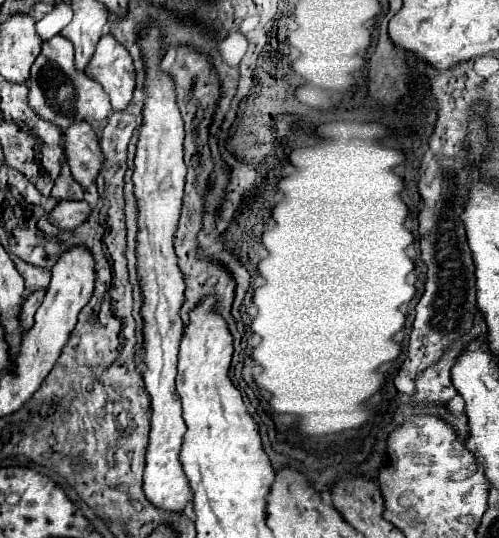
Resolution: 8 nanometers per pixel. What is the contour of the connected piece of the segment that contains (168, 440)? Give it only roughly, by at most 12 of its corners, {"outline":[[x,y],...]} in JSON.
{"outline":[[148,29],[134,159],[150,441],[144,495],[182,513],[184,129]]}

